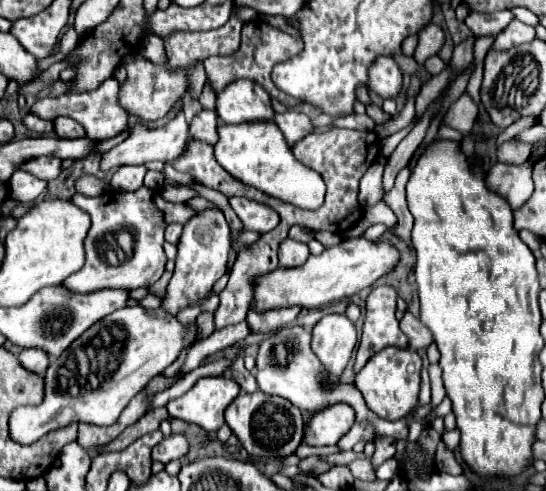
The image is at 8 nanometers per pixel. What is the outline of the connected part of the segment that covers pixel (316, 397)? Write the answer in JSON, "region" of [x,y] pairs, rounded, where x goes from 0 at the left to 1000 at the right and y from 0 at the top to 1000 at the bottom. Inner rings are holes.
{"region":[[[524,664],[516,672],[509,672],[502,684],[487,688],[476,701],[473,725],[469,725],[469,774],[473,786],[484,802],[502,802],[513,811],[531,815],[542,831],[549,835],[564,835],[564,839],[582,839],[601,831],[604,823],[615,819],[630,819],[637,827],[648,831],[652,839],[652,864],[681,864],[681,872],[689,876],[689,888],[714,888],[722,896],[744,896],[747,892],[747,864],[744,851],[733,855],[703,855],[696,847],[689,847],[667,819],[663,798],[648,786],[648,782],[634,782],[623,774],[604,774],[593,782],[590,770],[601,754],[593,749],[593,741],[586,741],[582,725],[571,717],[571,680],[568,672],[560,672],[557,664]]]}

